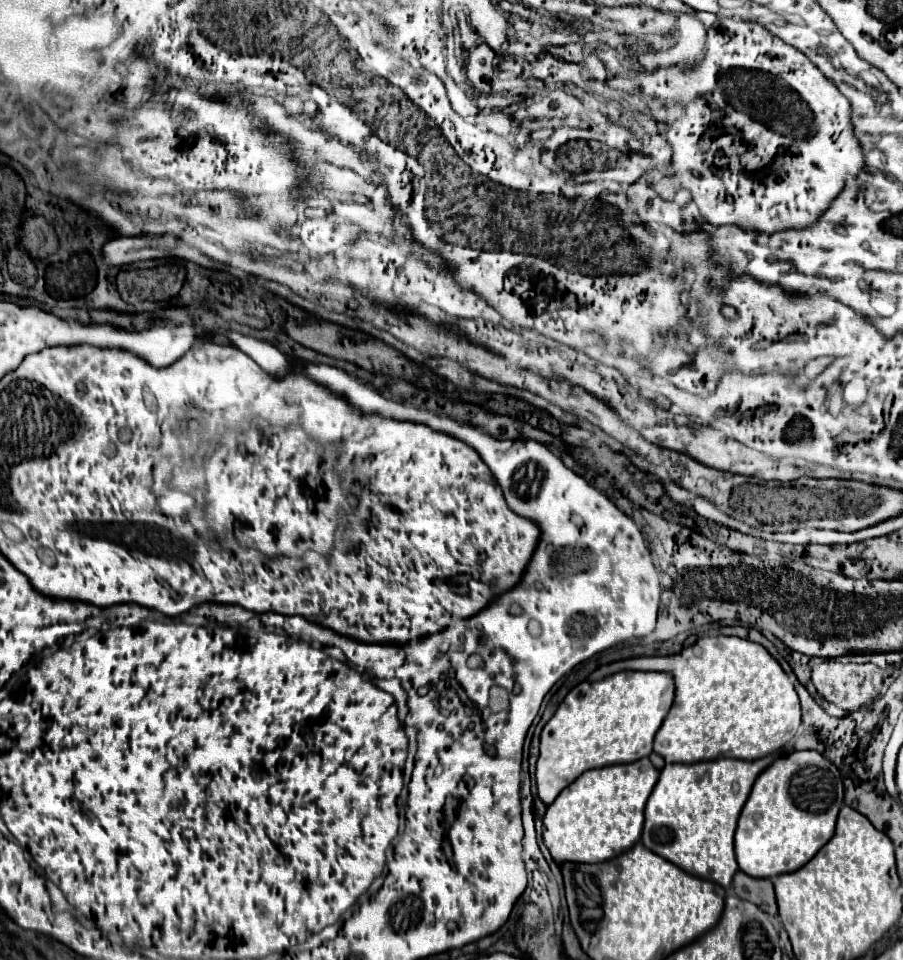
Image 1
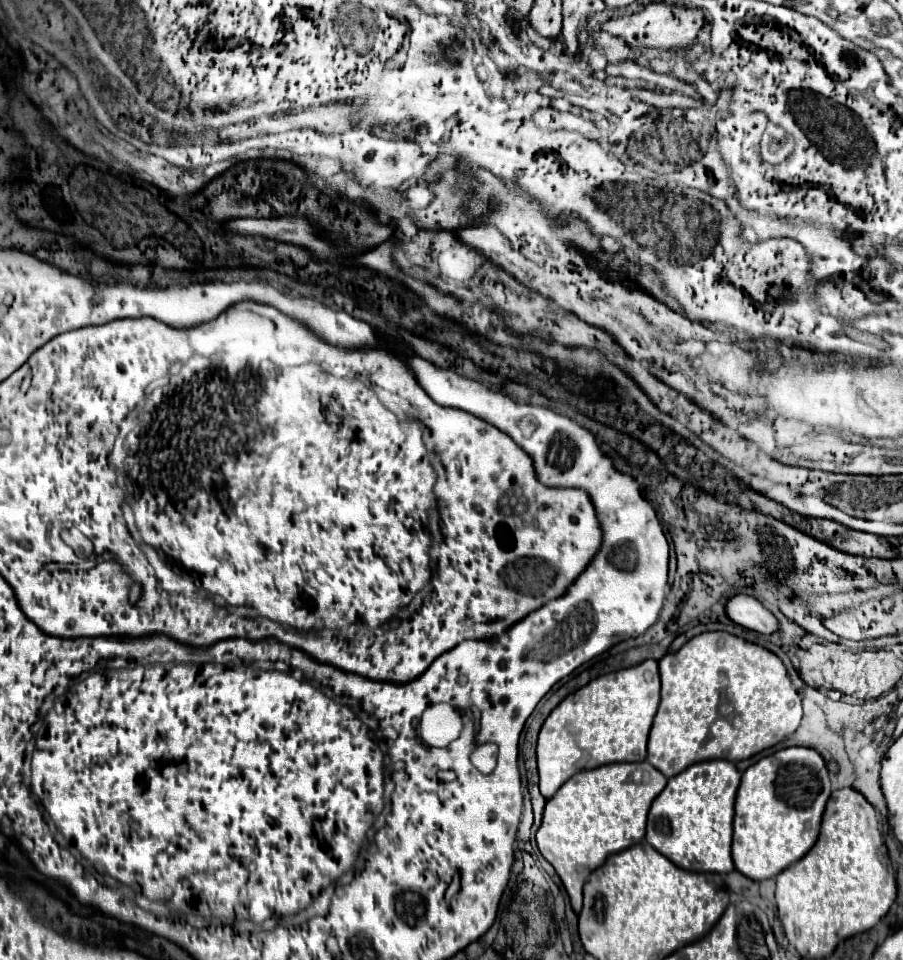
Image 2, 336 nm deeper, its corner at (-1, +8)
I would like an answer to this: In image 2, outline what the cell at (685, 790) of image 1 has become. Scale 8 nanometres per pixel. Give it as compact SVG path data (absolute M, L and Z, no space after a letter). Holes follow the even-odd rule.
M725 759L701 761L669 779L649 809L647 843L671 859L677 867L697 873L731 873L733 807L741 773Z

